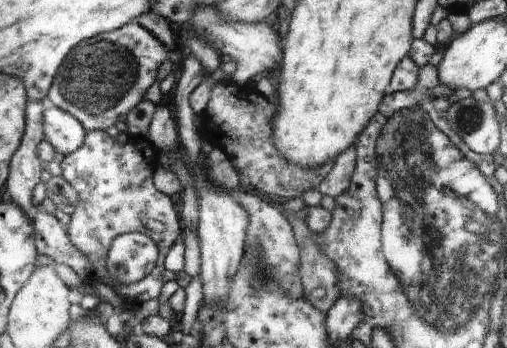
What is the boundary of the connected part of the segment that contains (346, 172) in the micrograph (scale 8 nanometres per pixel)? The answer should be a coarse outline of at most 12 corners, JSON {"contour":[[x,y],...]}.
{"contour":[[354,145],[338,154],[333,170],[317,187],[335,199],[350,186]]}

